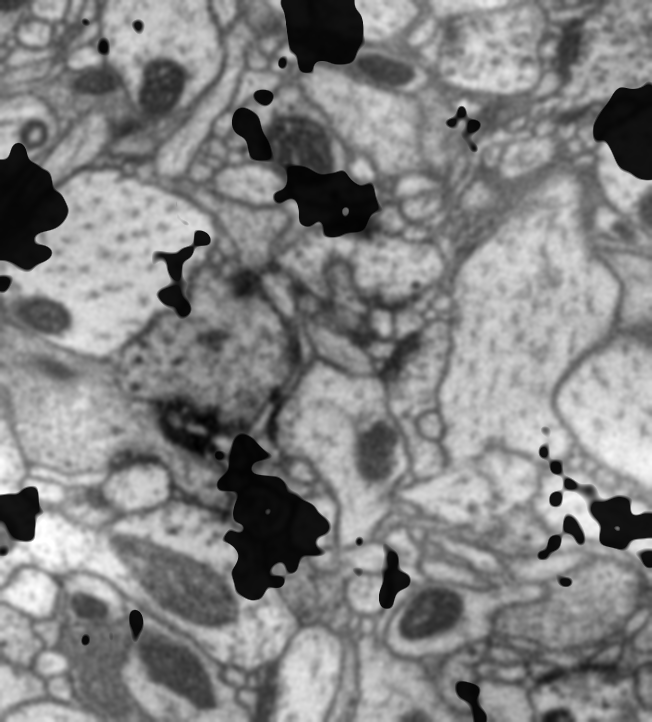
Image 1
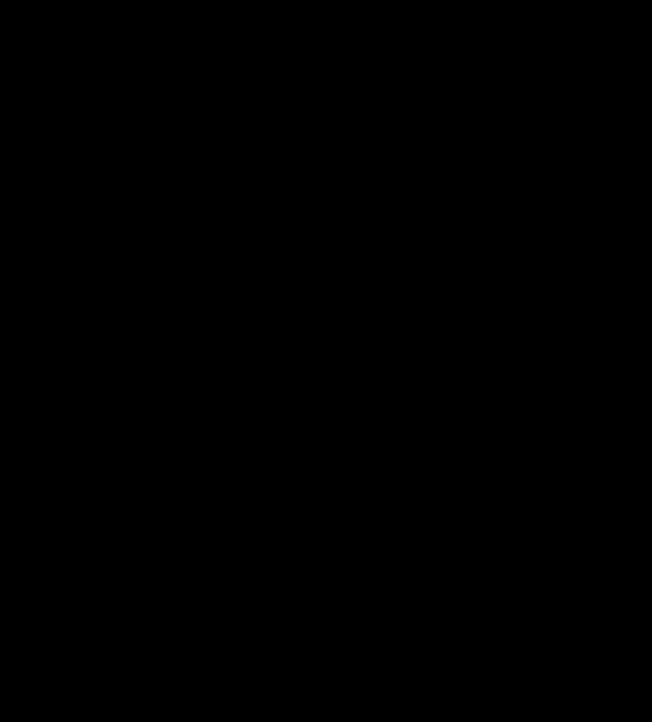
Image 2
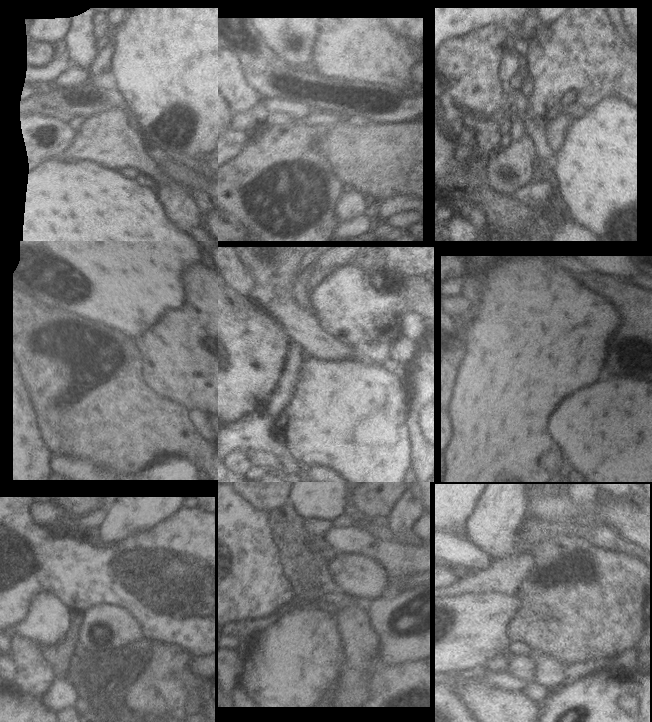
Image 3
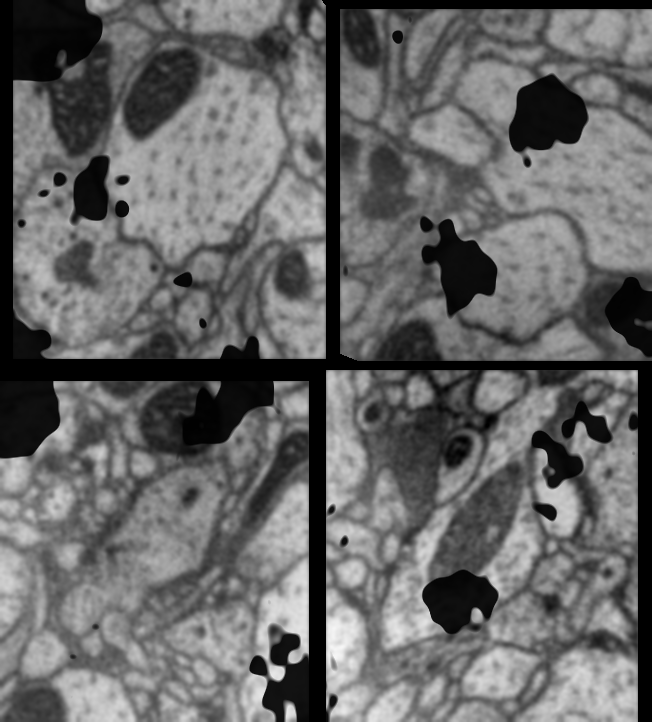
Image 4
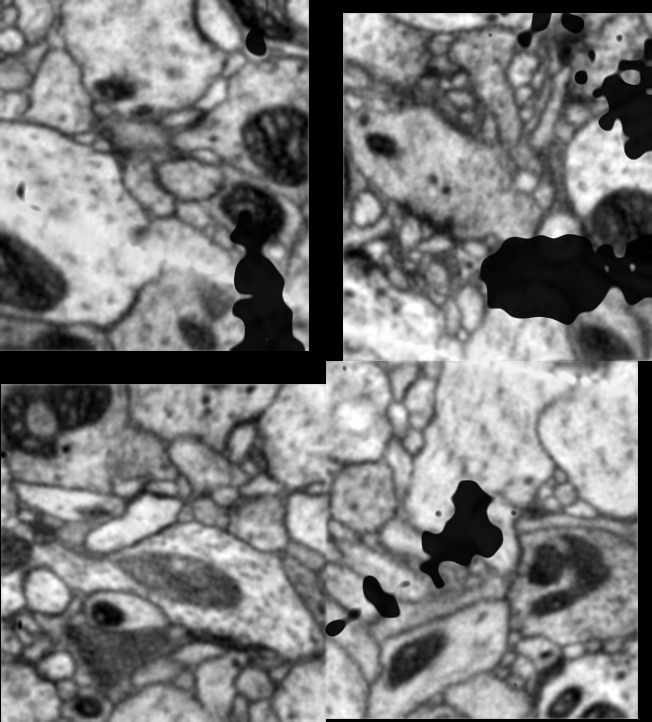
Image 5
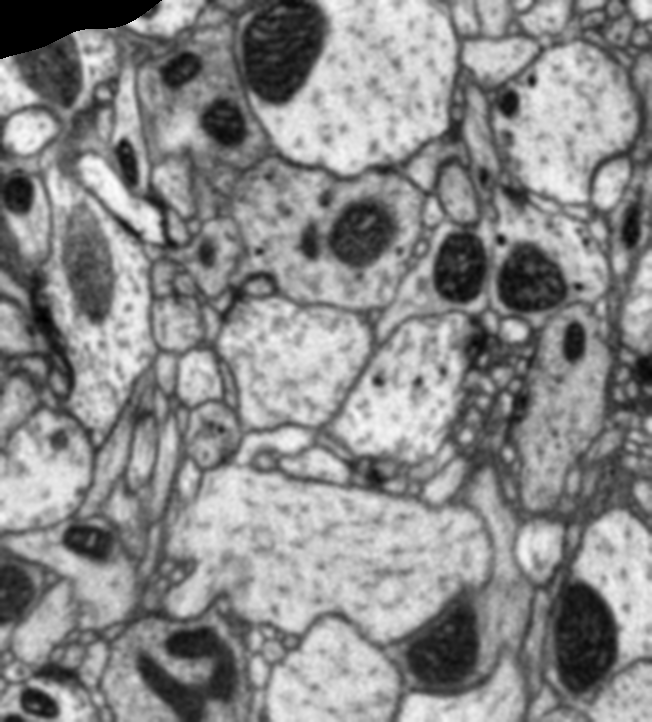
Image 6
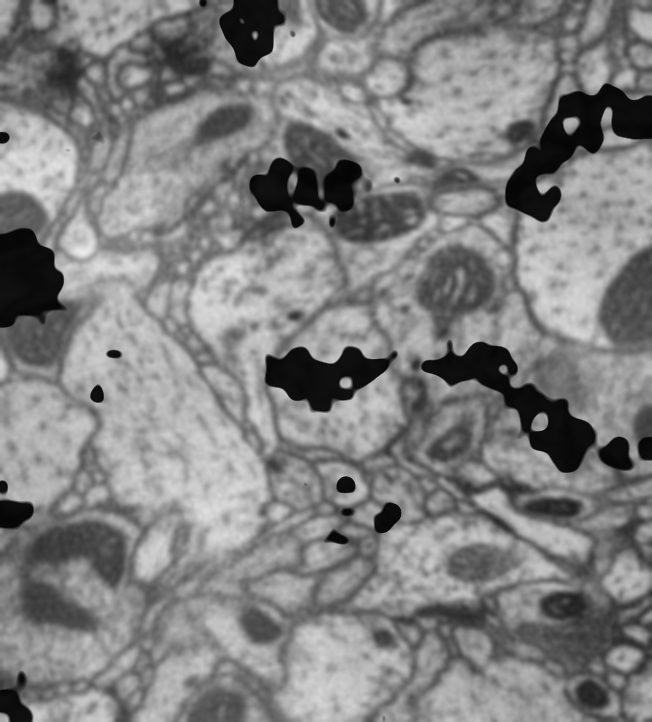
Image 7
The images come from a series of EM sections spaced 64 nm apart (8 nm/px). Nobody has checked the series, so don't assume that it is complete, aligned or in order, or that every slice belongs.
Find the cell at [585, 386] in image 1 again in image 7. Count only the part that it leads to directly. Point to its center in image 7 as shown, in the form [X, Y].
[31, 429]

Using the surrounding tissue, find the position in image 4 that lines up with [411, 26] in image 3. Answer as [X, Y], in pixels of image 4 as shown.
[297, 582]

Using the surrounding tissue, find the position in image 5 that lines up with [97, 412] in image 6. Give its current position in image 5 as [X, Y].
[301, 643]

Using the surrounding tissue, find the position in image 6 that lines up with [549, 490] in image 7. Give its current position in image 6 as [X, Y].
[147, 170]

